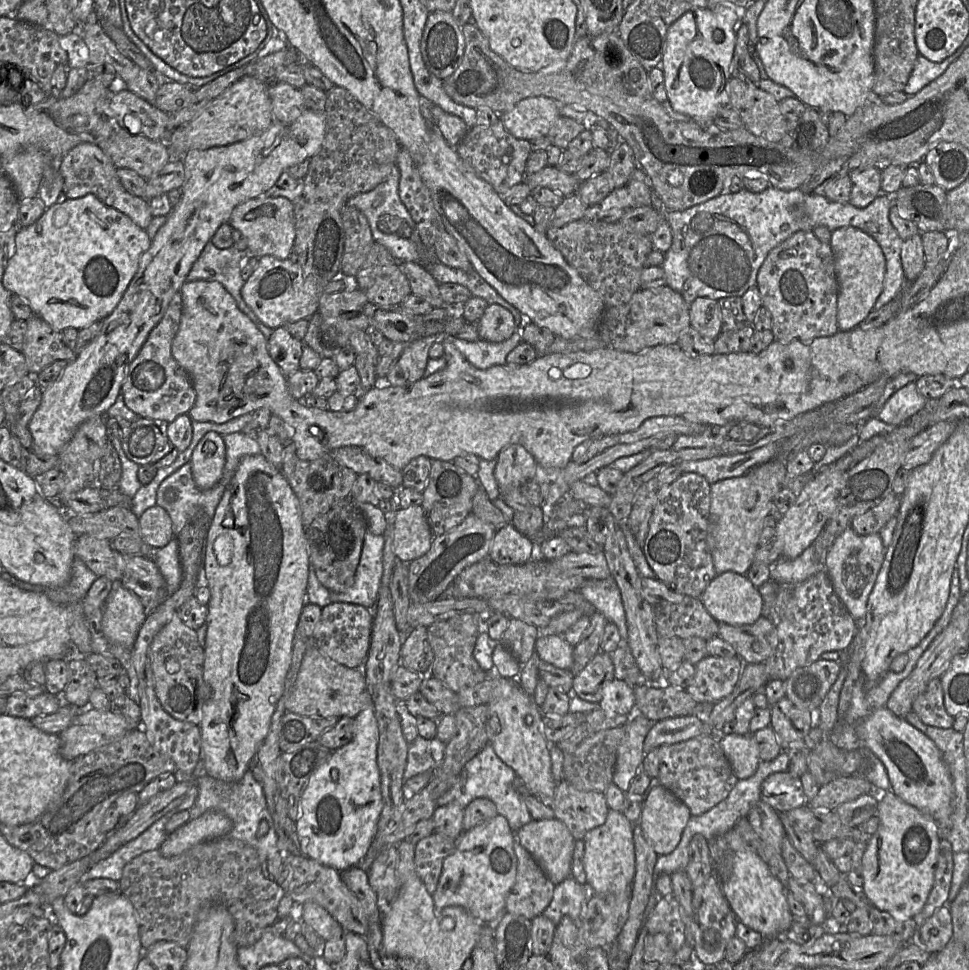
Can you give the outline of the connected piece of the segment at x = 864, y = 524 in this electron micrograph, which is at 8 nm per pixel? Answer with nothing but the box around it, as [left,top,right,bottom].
[851,495,900,536]

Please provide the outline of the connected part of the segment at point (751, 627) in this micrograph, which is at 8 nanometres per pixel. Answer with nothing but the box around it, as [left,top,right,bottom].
[717,616,777,664]

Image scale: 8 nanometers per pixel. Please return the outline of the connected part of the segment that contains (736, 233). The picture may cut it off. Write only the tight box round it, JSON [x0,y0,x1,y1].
[661,186,906,309]

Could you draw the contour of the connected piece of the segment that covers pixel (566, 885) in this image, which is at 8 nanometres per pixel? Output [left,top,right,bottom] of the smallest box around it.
[543,876,593,926]

